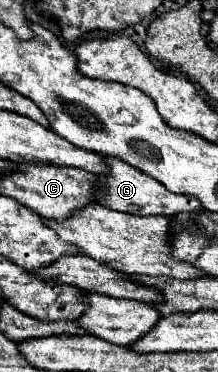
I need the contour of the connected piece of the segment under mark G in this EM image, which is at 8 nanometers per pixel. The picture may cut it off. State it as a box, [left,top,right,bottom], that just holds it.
[98,157,202,215]

